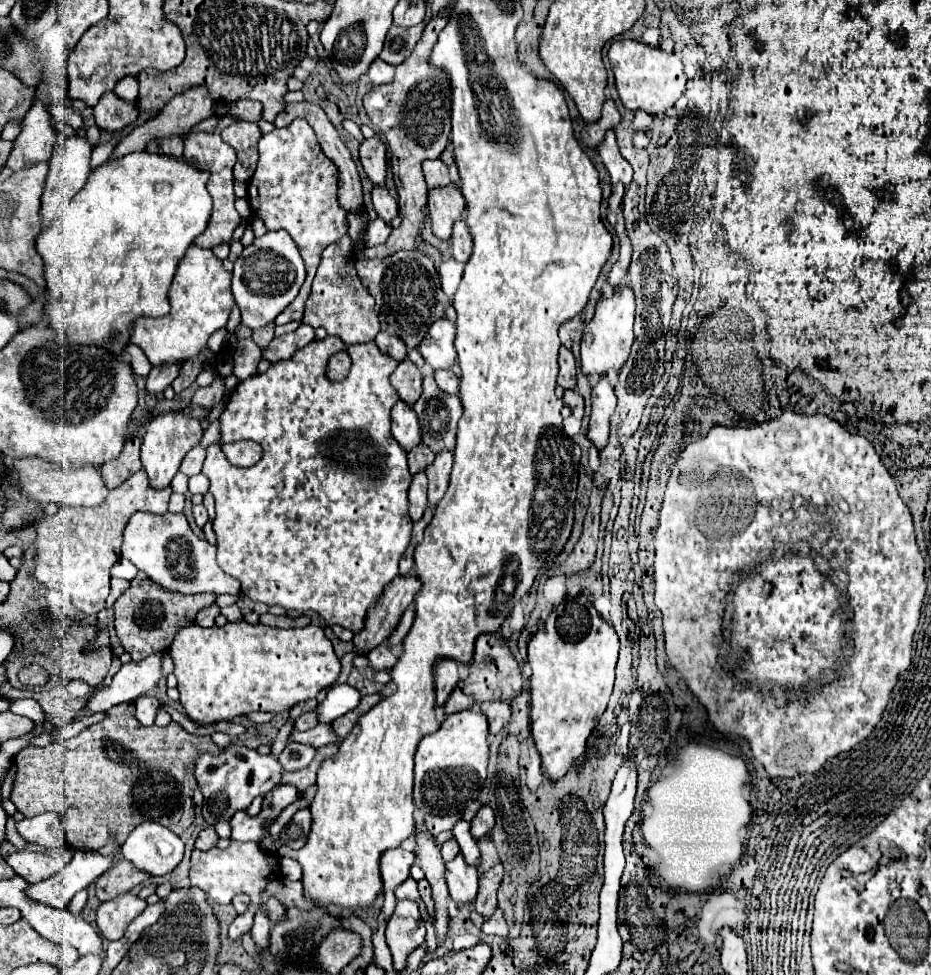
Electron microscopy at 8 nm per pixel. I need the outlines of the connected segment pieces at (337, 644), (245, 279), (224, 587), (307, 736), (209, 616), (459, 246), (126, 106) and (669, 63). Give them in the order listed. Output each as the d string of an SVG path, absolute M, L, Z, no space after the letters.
M322 624L322 626L324 626L326 636L332 640L332 644L334 644L334 652L336 652L336 656L338 656L338 658L342 658L344 654L348 654L348 652L352 652L352 650L354 650L354 644L352 644L352 642L340 642L340 638L336 638L336 636L334 636L334 632L332 632L330 628L326 628L326 624Z
M286 230L266 232L254 238L250 246L244 248L232 270L232 294L242 312L242 322L248 328L260 328L274 318L296 298L300 286L304 284L306 272L300 250Z
M138 512L130 518L124 540L122 540L122 558L130 560L138 570L146 572L156 584L164 590L172 590L178 594L232 594L238 596L240 582L216 564L216 546L198 538L184 514L148 514Z
M324 722L316 728L310 728L306 732L298 732L294 730L290 734L290 740L296 740L296 742L304 742L304 744L310 744L314 748L320 748L320 746L326 746L326 744L332 744L332 742L340 742L336 738L336 734L332 734L332 724L330 722Z
M214 603L197 614L196 623L204 628L212 627L219 613L220 608Z
M464 220L456 222L456 226L452 230L450 246L452 246L452 256L458 262L466 262L470 258L470 254L472 254L472 236L470 236L470 230L468 230Z
M114 92L104 94L104 98L100 98L100 102L94 106L94 118L98 128L110 132L122 130L124 126L134 122L136 116L138 116L136 104L116 96Z
M614 40L610 44L608 58L614 70L620 100L628 110L644 110L648 114L662 114L670 106L674 106L674 102L686 90L688 78L684 74L684 66L680 66L682 62L674 54L668 54L660 48L648 46L638 40Z

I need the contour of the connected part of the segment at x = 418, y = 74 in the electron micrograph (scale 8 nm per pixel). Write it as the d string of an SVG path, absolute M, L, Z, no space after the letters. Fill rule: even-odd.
M442 10L436 20L428 22L420 42L416 44L414 52L396 66L396 76L388 84L374 86L372 92L364 96L364 108L372 124L380 130L382 138L388 142L390 150L390 164L392 176L398 190L398 206L402 214L402 226L394 228L388 240L376 248L364 248L364 258L386 258L398 250L414 250L416 238L420 236L422 226L422 206L426 204L428 186L422 174L422 160L426 158L440 158L448 144L450 136L450 84L448 76L440 70L428 66L428 56L438 40L440 30L448 22L450 10Z

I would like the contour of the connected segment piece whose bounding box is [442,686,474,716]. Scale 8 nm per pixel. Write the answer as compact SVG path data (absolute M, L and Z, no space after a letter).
M456 686L456 690L452 690L452 694L448 696L448 702L444 704L444 714L448 716L448 714L454 714L454 712L460 712L460 710L468 710L468 708L472 708L474 706L474 698L470 698L470 696L466 696L458 686Z

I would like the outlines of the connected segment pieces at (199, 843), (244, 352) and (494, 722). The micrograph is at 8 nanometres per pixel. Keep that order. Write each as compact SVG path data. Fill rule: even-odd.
M208 826L208 828L204 828L204 830L200 832L200 836L198 836L198 840L196 840L196 848L200 848L200 850L210 850L210 848L216 846L216 842L218 842L218 836L216 836L216 832L214 832L214 826Z
M238 340L238 348L234 352L234 376L242 382L256 374L256 366L262 360L262 348L252 340Z
M484 702L480 708L490 722L490 736L496 736L500 730L508 726L512 714L510 702Z

